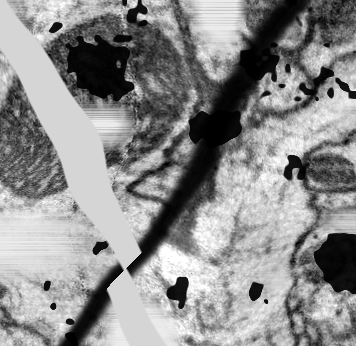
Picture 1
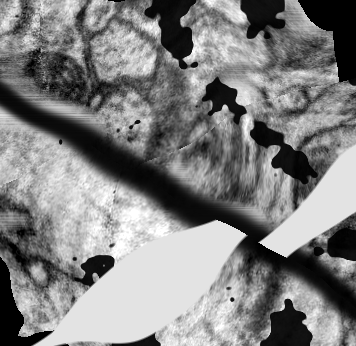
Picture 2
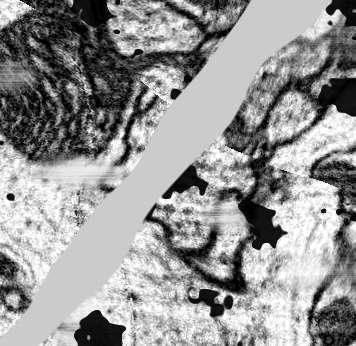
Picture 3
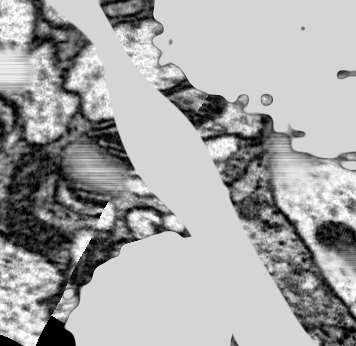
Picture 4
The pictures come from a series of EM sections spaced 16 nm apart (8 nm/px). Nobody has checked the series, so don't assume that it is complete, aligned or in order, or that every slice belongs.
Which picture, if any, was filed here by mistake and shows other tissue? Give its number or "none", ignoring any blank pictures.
4

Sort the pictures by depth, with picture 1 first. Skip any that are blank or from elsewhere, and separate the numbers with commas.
1, 3, 2

